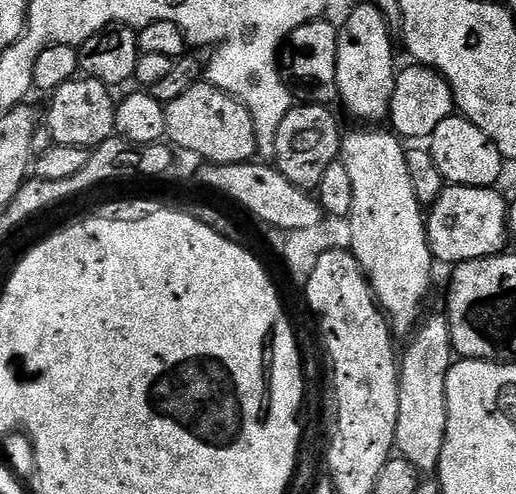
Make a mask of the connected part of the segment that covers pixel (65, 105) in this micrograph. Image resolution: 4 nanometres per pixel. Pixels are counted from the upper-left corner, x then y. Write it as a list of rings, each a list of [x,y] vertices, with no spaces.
[[[76,78],[65,82],[56,92],[50,93],[51,105],[45,108],[45,128],[51,133],[56,144],[77,146],[92,150],[105,142],[115,131],[116,97],[111,97],[112,89],[99,80]]]

